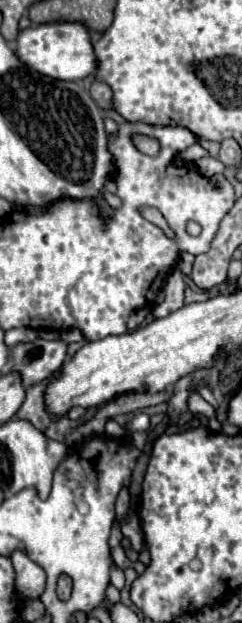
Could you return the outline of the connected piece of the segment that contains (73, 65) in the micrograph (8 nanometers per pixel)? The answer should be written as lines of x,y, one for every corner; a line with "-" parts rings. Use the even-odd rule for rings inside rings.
34,24
26,30
20,30
16,42
16,56
38,74
56,80
82,80
96,72
94,50
88,38
88,30
82,24

